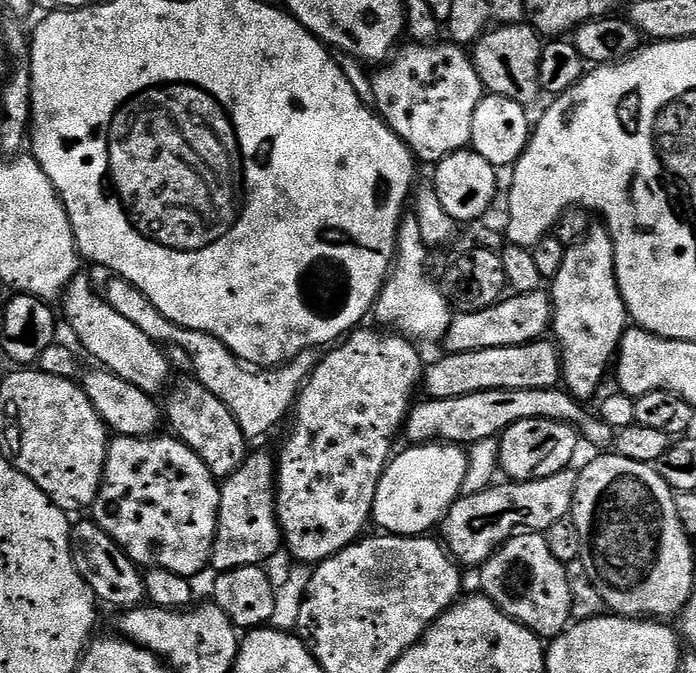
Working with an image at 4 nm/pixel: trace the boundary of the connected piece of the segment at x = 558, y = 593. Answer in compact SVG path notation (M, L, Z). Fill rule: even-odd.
M534 532L517 534L479 569L483 595L491 598L498 610L541 638L555 638L572 620L572 595L568 569L550 554L543 535Z

